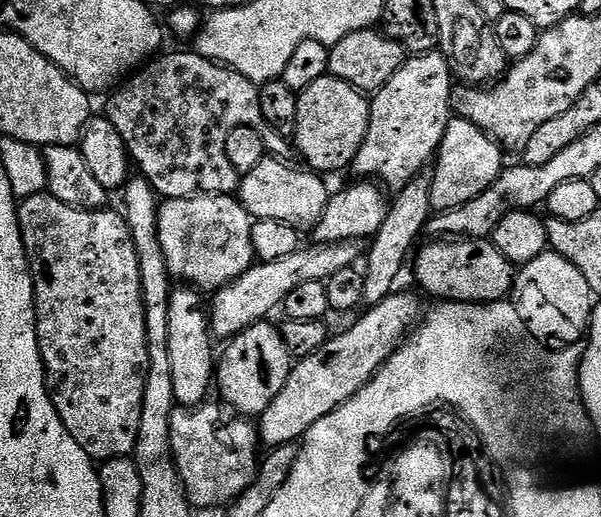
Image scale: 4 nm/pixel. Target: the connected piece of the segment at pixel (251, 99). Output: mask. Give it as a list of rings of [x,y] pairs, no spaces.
[[[192,50],[163,56],[147,63],[115,89],[109,95],[111,98],[107,108],[104,109],[104,114],[114,123],[114,128],[123,138],[135,167],[137,164],[139,173],[147,177],[159,197],[163,199],[188,197],[198,191],[205,195],[235,193],[239,189],[242,176],[230,165],[230,160],[226,156],[226,141],[230,131],[241,126],[260,129],[265,153],[285,162],[293,159],[291,157],[294,156],[293,145],[264,123],[259,87],[256,84],[232,68],[202,58]]]

